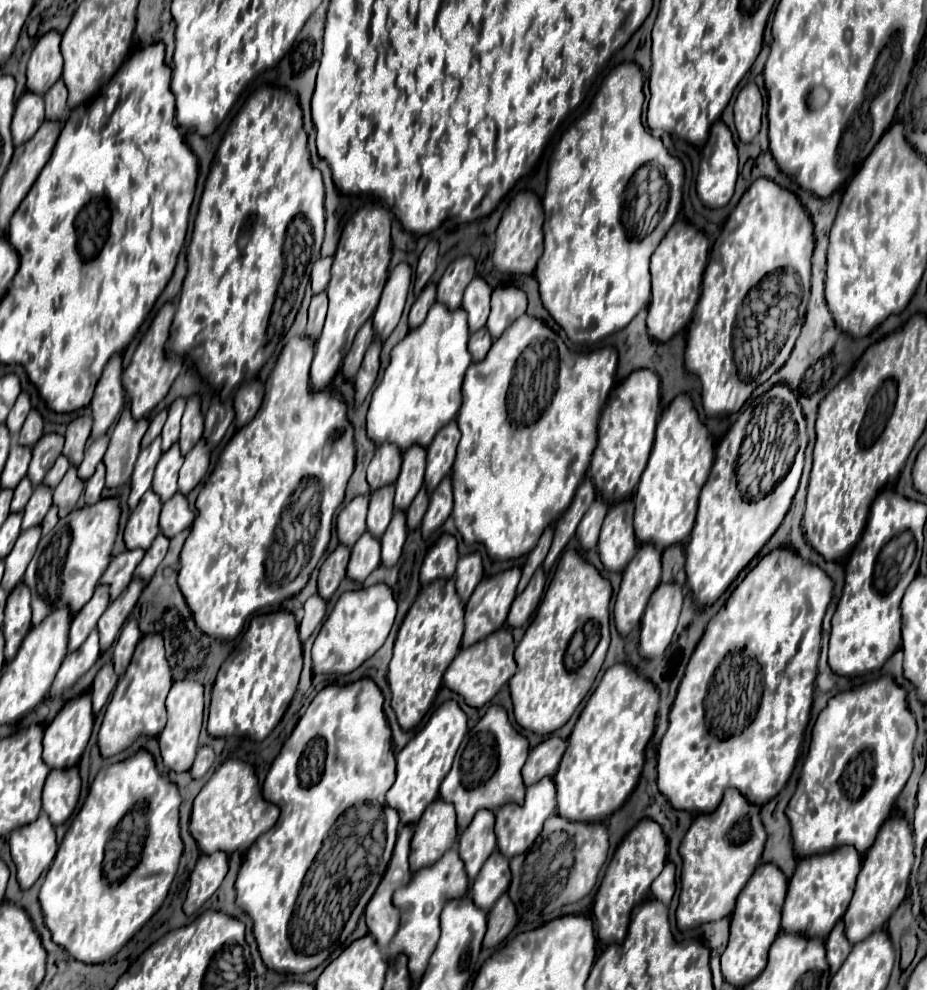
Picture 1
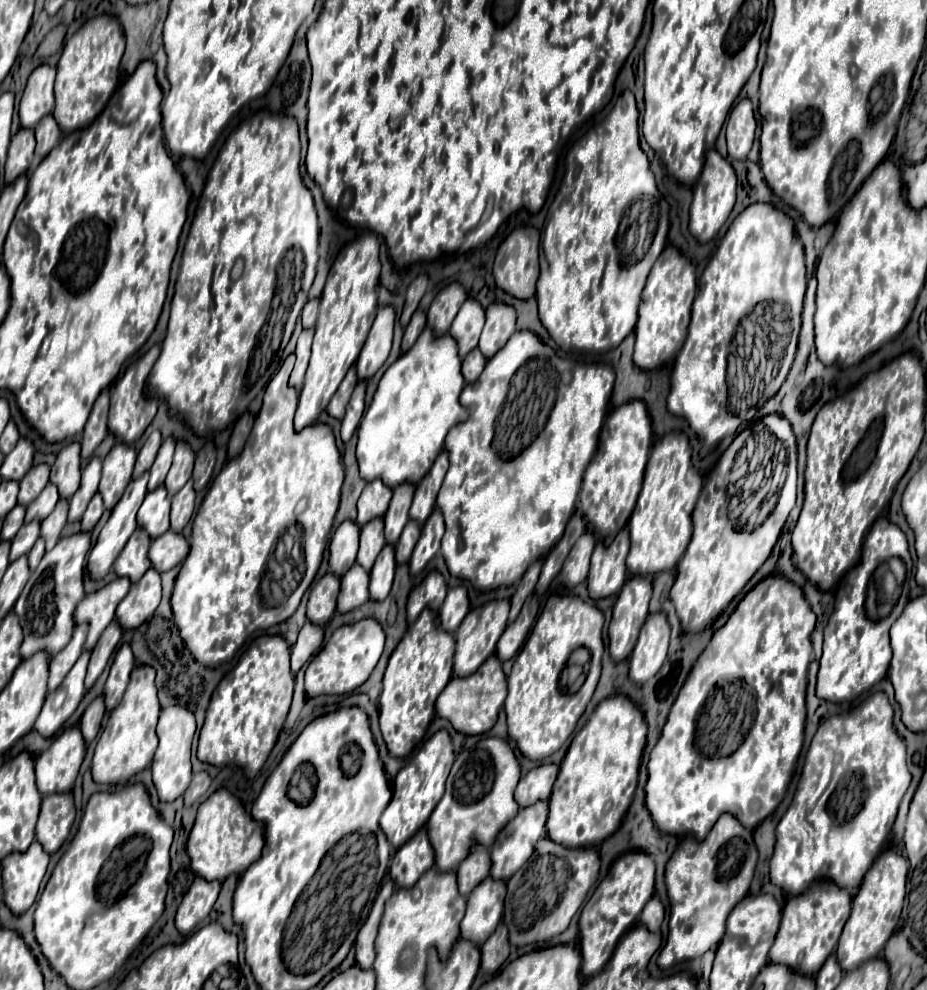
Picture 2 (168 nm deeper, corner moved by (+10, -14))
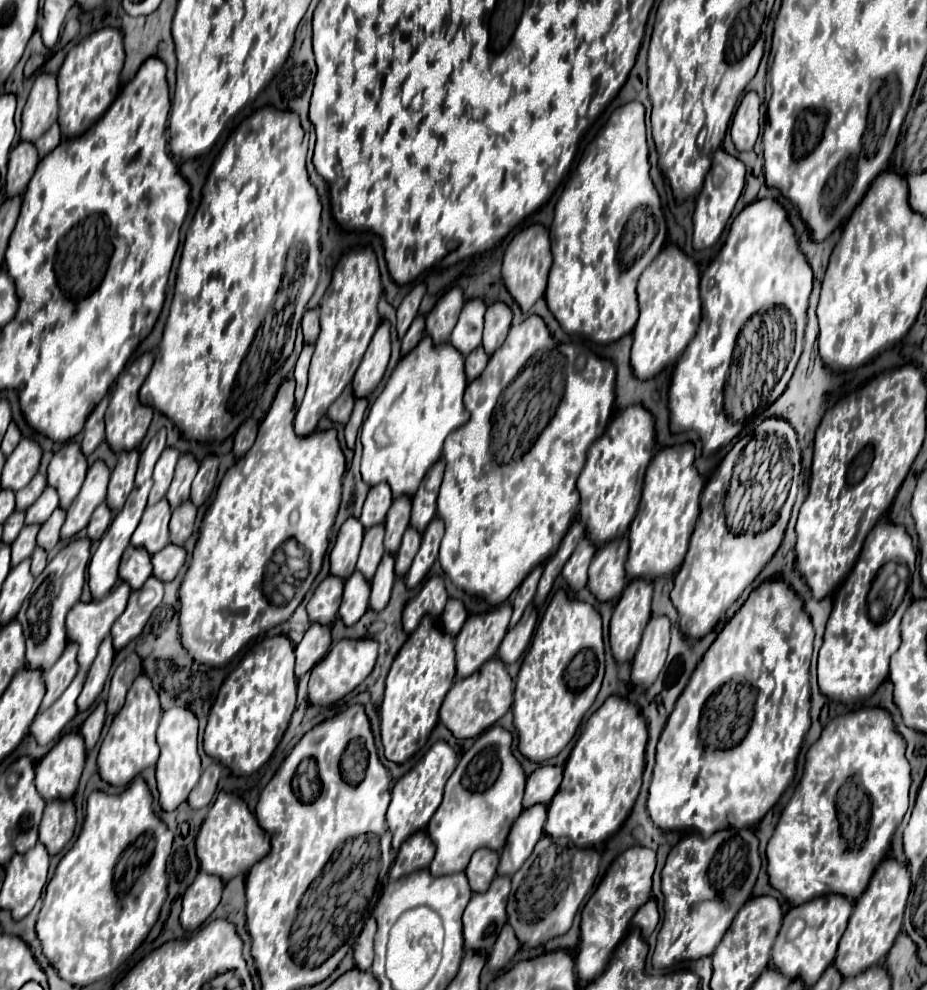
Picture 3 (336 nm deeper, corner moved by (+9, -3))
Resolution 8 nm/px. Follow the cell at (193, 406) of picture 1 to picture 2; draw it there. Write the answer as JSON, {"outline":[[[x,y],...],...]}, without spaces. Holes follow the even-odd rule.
{"outline":[[[177,442],[173,466],[171,466],[167,480],[165,480],[165,488],[169,492],[169,498],[173,498],[189,482],[191,472],[193,472],[193,462],[195,462],[195,452],[189,448],[189,444]]]}

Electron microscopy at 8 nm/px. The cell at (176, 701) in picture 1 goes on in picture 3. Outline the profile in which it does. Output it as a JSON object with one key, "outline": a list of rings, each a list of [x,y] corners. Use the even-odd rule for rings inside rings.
{"outline":[[[170,707],[164,711],[158,727],[160,757],[156,763],[156,779],[160,791],[160,805],[164,811],[174,811],[182,801],[186,801],[192,787],[200,777],[200,757],[198,757],[198,719],[186,707]]]}

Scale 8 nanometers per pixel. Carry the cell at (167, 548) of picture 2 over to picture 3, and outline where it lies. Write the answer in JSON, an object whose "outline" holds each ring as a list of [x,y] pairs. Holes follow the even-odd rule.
{"outline":[[[166,545],[158,553],[152,555],[152,565],[154,565],[154,575],[162,581],[172,581],[180,567],[186,561],[186,549],[184,545]]]}

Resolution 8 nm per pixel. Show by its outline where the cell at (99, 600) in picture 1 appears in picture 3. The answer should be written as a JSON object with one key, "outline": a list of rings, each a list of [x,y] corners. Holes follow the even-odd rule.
{"outline":[[[68,641],[64,653],[60,655],[60,659],[44,673],[44,681],[46,681],[46,695],[42,701],[42,709],[50,707],[66,689],[66,685],[70,685],[70,681],[74,679],[74,673],[78,671],[78,643],[76,641]]]}

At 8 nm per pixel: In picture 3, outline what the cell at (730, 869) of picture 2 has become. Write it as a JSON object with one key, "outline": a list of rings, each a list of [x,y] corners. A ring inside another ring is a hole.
{"outline":[[[722,829],[702,839],[688,835],[676,843],[662,869],[664,921],[652,955],[656,969],[684,959],[712,955],[738,909],[750,899],[760,871],[758,837],[752,829]]]}

